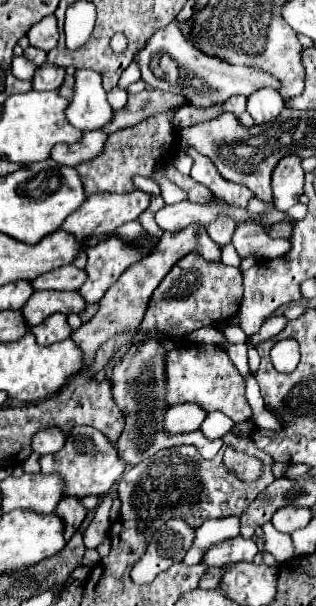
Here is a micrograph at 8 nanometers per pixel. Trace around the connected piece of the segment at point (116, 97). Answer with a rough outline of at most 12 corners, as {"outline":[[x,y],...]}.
{"outline":[[120,88],[108,92],[112,108],[122,108],[128,94]]}

